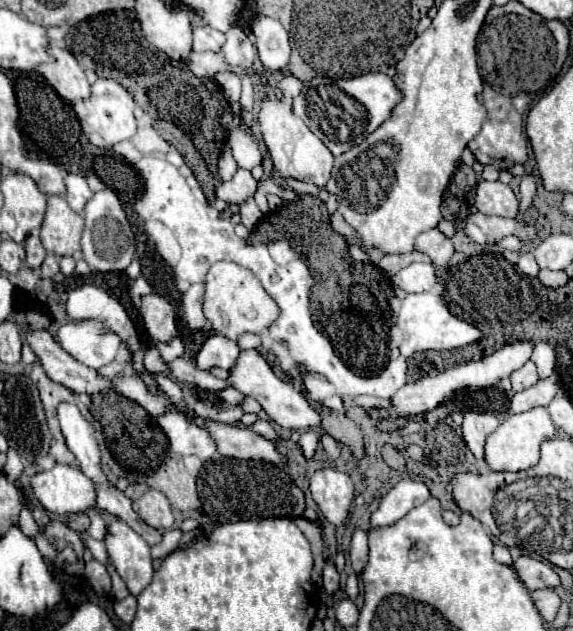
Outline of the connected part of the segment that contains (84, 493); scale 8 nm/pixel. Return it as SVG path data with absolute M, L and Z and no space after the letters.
M58 463L54 469L50 471L42 471L38 475L34 475L30 479L30 485L32 485L32 491L34 491L34 497L42 503L42 507L54 515L76 515L76 513L86 513L90 517L90 526L88 533L94 539L104 539L106 535L106 521L102 517L102 513L96 509L96 491L94 491L94 485L92 481L80 471L80 469L74 469L70 465L64 465L64 463Z

